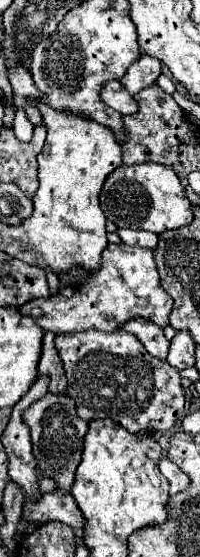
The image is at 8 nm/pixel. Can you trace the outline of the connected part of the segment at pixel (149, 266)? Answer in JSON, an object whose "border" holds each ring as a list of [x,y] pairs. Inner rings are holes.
{"border":[[[124,243],[108,245],[102,253],[100,269],[86,279],[72,297],[56,295],[46,299],[34,299],[20,307],[22,315],[32,317],[44,331],[52,333],[74,333],[86,329],[116,331],[122,323],[142,317],[156,323],[158,327],[168,325],[168,315],[172,311],[172,299],[160,287],[160,275],[154,263],[154,251],[144,247],[130,247]]]}

